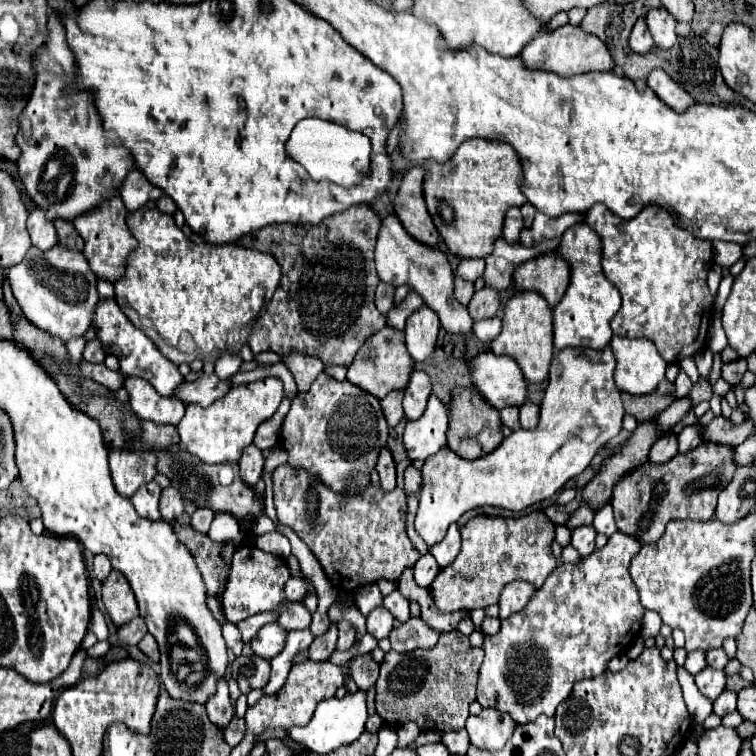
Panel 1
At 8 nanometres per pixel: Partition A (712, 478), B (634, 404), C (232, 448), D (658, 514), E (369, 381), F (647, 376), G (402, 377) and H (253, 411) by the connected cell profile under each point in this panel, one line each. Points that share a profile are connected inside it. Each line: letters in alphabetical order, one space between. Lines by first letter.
A D
B
C H
E G
F

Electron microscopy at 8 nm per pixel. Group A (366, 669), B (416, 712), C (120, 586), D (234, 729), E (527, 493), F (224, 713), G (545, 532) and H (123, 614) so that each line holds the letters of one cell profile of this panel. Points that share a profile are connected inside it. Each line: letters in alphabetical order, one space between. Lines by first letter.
A
B
C H
D
E
F
G

